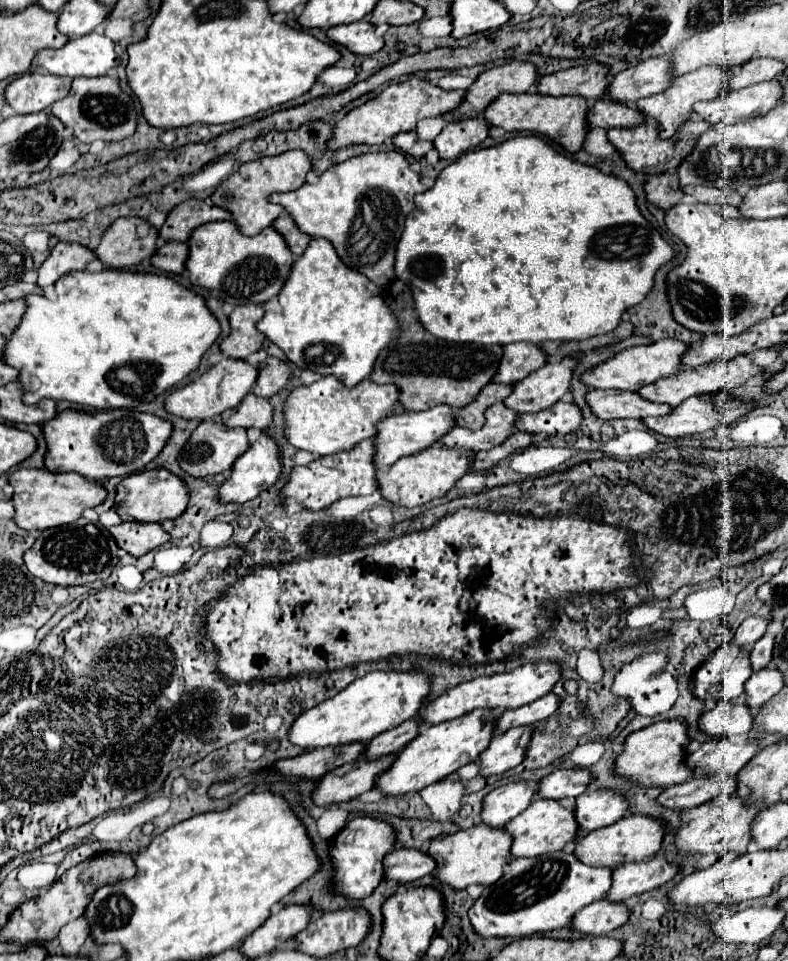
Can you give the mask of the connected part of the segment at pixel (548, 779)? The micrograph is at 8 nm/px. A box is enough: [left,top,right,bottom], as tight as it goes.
[536,768,590,800]

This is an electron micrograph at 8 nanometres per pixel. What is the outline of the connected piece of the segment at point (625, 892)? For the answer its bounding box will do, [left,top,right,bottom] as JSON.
[606,856,676,902]

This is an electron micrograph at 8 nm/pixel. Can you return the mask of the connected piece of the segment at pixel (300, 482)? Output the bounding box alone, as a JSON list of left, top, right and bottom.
[282,436,378,510]

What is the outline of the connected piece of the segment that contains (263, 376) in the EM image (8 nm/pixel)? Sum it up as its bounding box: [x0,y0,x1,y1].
[254,358,292,398]

